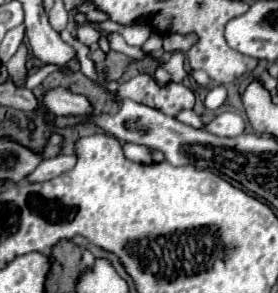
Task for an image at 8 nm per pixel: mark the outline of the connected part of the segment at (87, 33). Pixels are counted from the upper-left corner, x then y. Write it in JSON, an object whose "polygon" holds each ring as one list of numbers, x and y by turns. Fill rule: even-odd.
{"polygon":[[84,25,84,27,78,27,78,41,82,41,84,45,92,45,92,43,96,43,98,41,98,37,100,37,100,33,96,31,96,27,92,27,92,25]]}

